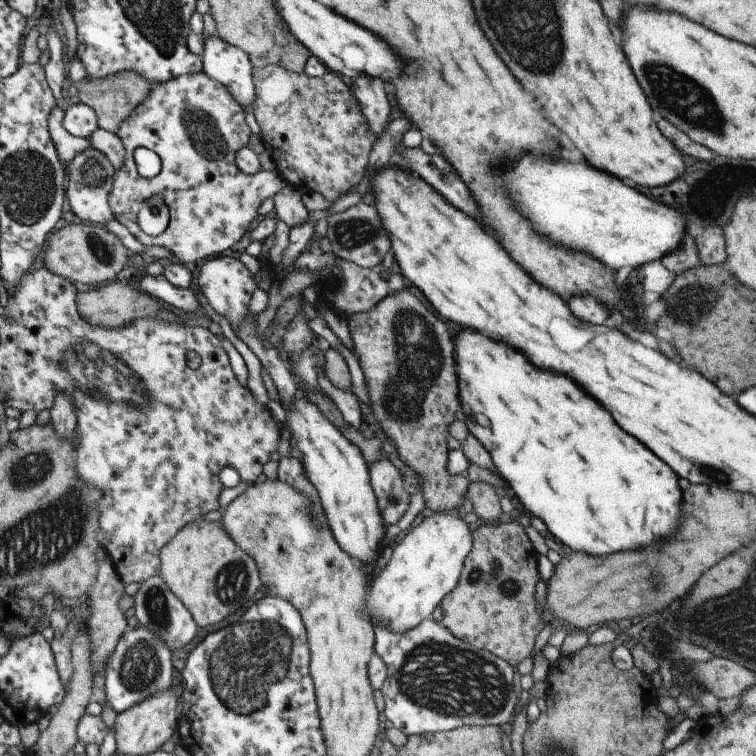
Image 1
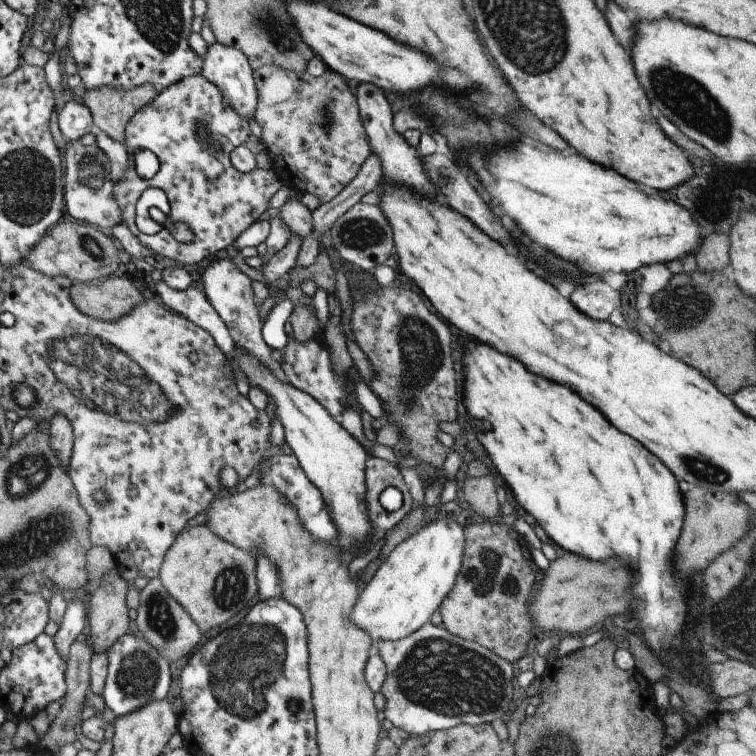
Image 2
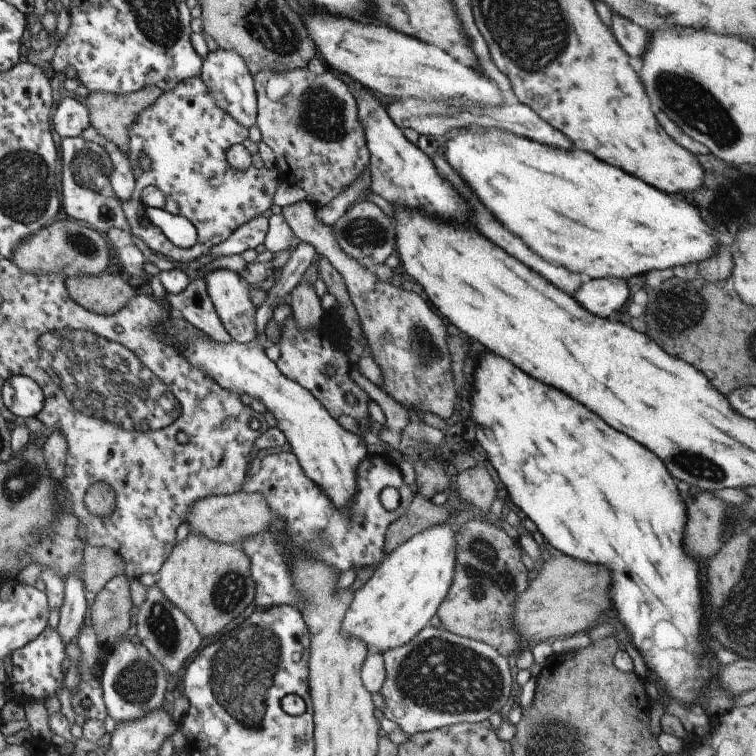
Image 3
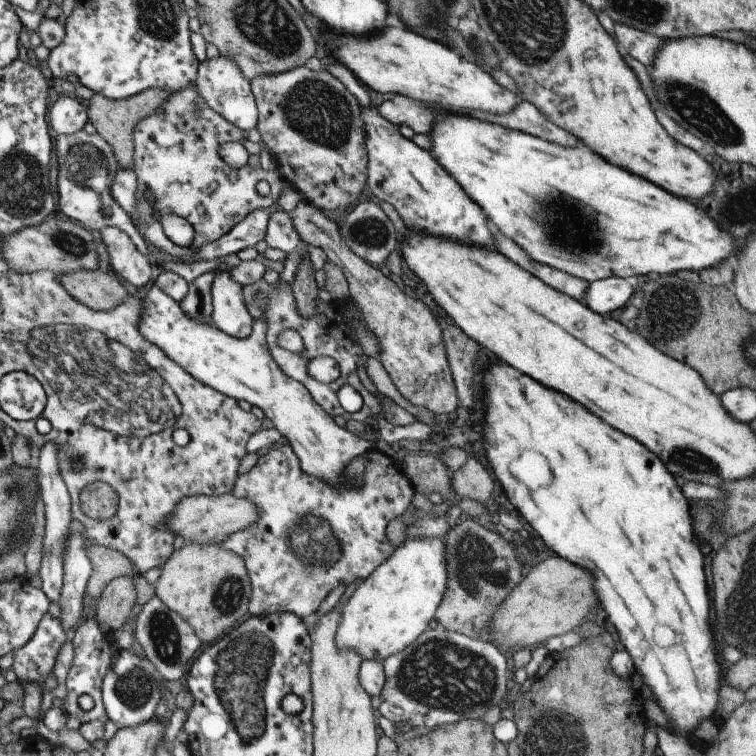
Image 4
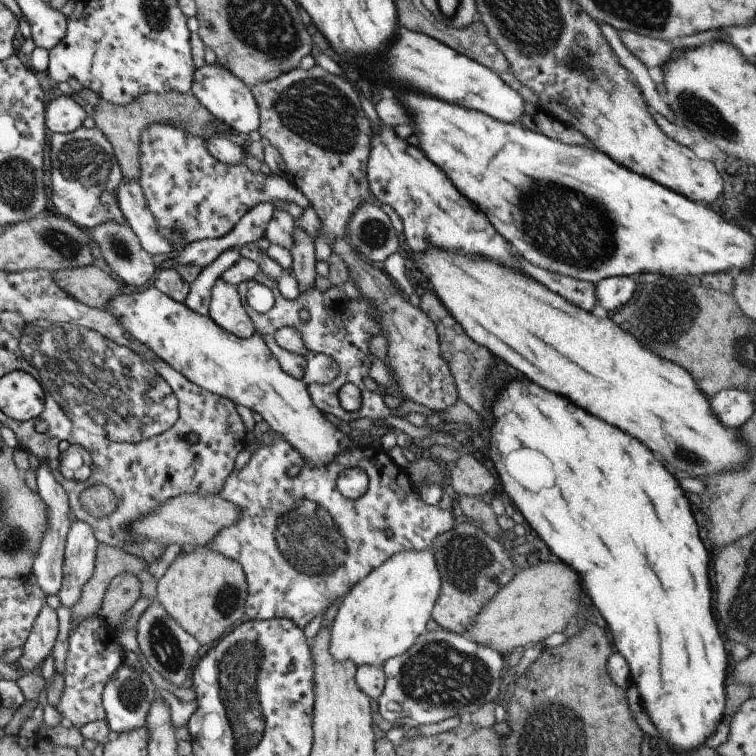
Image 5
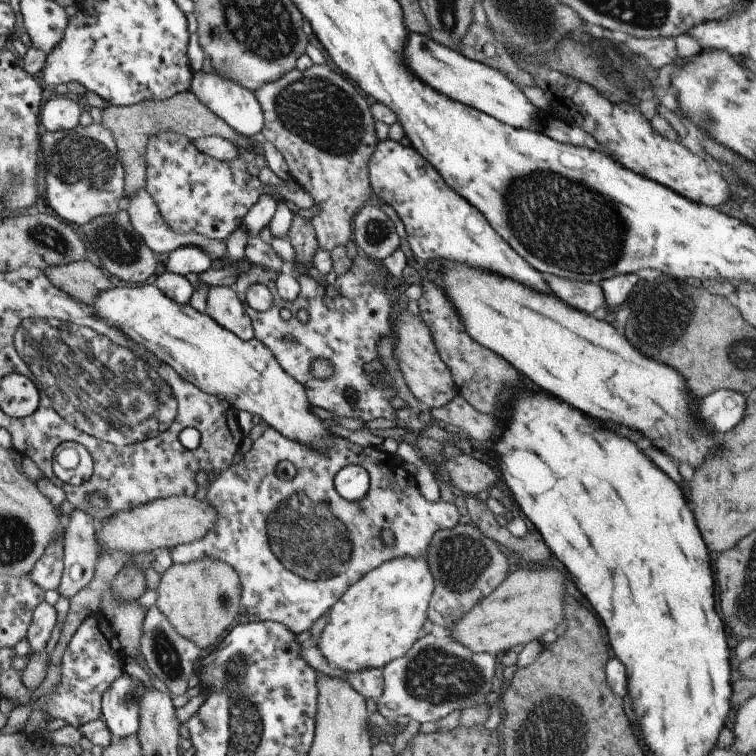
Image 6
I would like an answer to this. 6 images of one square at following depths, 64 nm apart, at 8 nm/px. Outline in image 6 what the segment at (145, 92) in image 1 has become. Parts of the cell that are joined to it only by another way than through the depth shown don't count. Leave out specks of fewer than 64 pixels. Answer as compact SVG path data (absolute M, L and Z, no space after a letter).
M188 91L180 93L168 100L144 100L132 106L108 106L102 109L102 126L110 130L110 134L114 134L116 146L118 146L118 154L120 154L120 162L124 168L125 175L125 192L124 197L126 201L134 198L136 192L140 192L146 188L146 178L148 174L148 164L145 160L146 146L148 138L160 134L160 132L174 132L175 134L182 134L188 140L196 140L204 136L218 136L234 144L234 146L248 149L255 148L255 142L249 141L250 137L244 137L237 134L222 118L216 116L210 111L210 108L200 102L196 98L194 92Z

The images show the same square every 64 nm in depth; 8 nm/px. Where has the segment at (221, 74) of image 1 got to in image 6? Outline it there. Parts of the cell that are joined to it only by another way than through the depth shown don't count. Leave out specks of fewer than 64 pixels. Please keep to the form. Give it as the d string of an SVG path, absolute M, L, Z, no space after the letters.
M194 72L190 91L194 92L200 102L204 102L213 114L222 118L237 134L254 138L254 135L264 128L264 112L255 94L242 88L240 84L234 84L232 80L218 76L216 72Z

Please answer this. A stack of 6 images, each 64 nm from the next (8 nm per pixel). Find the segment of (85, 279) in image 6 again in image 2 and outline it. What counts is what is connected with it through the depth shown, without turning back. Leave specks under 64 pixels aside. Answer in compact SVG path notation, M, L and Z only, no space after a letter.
M117 275L102 276L99 280L88 280L88 282L78 283L72 281L70 288L72 303L86 316L98 318L98 320L118 320L134 310L134 306L142 304L144 296L140 294L138 288L134 286L128 278L118 278Z

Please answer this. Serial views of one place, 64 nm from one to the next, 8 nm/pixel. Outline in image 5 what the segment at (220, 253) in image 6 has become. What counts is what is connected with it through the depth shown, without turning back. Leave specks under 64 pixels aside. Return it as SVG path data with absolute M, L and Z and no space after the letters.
M122 180L122 186L116 190L116 198L126 222L146 252L163 259L174 250L172 240L158 232L160 226L152 216L144 197L143 186L140 186L137 180Z

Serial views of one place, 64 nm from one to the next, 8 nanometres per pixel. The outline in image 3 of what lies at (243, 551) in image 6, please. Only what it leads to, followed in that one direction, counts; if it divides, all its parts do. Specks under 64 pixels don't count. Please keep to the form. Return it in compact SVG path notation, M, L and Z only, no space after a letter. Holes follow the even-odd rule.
M292 451L279 454L267 455L262 459L260 470L243 482L241 488L246 492L262 493L267 498L267 503L271 506L271 511L275 512L275 520L271 523L271 528L265 533L248 537L240 548L250 557L251 575L255 582L255 603L256 608L265 609L274 605L290 605L301 612L301 595L297 594L297 589L293 586L293 577L290 574L289 558L301 546L301 552L308 556L321 557L331 567L335 568L339 574L351 567L356 567L357 571L371 564L378 564L384 554L384 535L388 526L400 516L408 512L411 502L414 500L410 488L402 479L402 474L394 460L386 459L379 455L368 455L360 464L357 470L357 492L350 505L344 505L342 509L337 509L330 500L330 497L313 480L310 480L301 469L298 459ZM387 486L393 486L401 496L400 506L395 511L388 511L380 503L380 492Z

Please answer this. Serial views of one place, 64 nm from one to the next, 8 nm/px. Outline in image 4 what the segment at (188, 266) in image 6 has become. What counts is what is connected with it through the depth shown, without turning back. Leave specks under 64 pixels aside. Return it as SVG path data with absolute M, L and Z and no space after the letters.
M266 209L251 212L242 222L231 228L228 234L215 242L204 244L189 258L209 261L254 247L265 240L269 216Z

